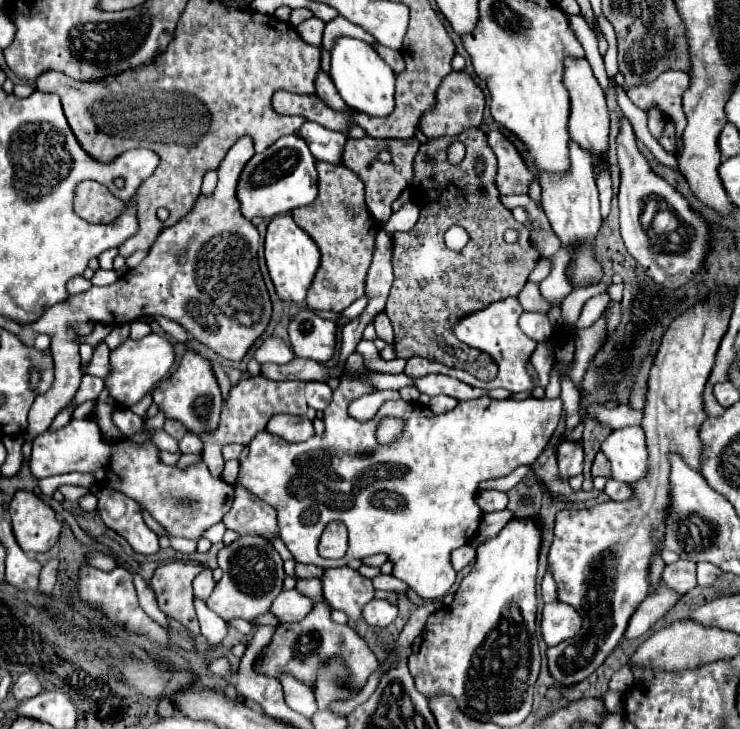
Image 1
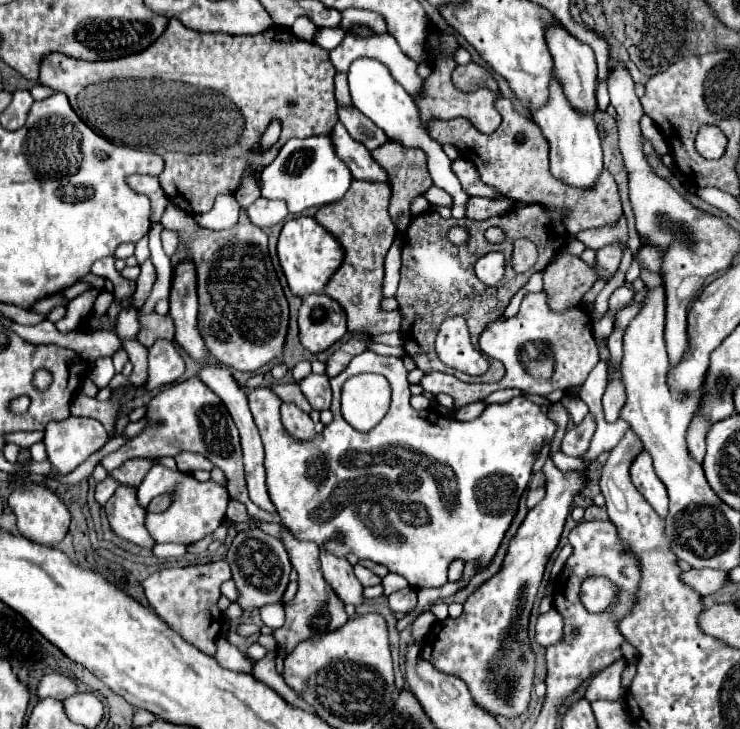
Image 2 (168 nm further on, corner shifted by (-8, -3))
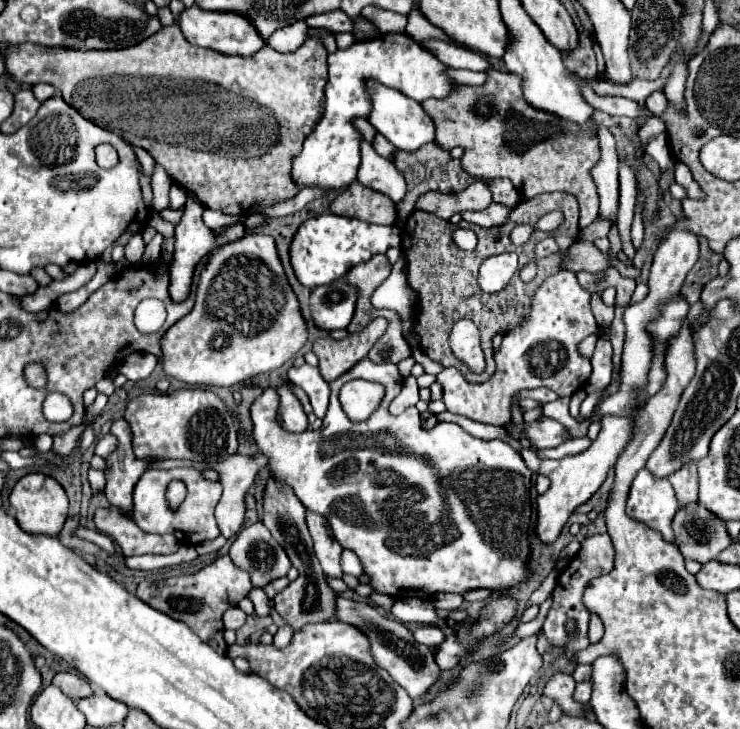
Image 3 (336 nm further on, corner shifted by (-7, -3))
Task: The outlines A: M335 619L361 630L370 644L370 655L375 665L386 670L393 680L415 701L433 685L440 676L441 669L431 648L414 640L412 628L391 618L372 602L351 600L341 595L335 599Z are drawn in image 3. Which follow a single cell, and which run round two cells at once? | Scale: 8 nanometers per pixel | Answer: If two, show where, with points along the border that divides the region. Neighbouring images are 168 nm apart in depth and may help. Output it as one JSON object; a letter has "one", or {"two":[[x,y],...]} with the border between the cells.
{"A":"one"}

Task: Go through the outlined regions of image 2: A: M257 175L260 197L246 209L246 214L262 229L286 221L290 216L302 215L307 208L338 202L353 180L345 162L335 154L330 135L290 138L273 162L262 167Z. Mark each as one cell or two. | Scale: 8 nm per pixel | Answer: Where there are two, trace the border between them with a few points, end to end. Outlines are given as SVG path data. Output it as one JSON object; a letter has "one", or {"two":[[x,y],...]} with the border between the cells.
{"A":{"two":[[259,197],[280,199],[291,215]]}}

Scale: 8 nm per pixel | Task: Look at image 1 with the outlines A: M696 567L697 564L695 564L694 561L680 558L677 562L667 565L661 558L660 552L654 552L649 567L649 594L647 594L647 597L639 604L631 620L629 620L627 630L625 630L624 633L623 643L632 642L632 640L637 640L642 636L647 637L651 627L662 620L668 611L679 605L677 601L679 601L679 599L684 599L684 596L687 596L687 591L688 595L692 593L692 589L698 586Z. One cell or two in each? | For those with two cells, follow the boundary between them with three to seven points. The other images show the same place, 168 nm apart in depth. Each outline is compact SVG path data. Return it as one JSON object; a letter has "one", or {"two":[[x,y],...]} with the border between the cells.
{"A":{"two":[[665,563],[661,573],[661,580],[683,596]]}}

